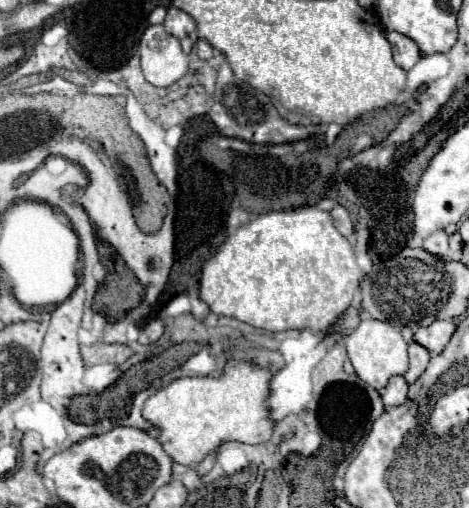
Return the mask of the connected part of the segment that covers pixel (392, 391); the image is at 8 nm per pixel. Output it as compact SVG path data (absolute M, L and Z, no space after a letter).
M394 376L394 378L390 378L388 386L382 392L382 402L386 408L400 406L402 402L406 402L406 394L408 394L408 384L406 384L404 376Z

